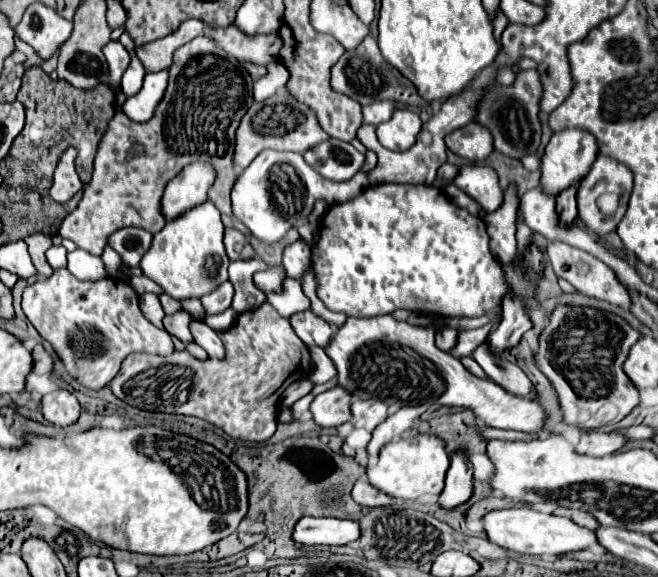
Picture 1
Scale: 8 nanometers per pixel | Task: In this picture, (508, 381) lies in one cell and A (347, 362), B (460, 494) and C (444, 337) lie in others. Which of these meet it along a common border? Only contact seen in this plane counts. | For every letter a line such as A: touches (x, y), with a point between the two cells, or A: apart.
A: touches (509, 391)
B: apart
C: apart

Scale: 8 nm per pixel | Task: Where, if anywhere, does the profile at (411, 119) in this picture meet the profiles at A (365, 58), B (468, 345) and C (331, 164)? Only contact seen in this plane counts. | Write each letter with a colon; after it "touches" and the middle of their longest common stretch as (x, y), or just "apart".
A: touches (407, 106)
B: apart
C: apart

